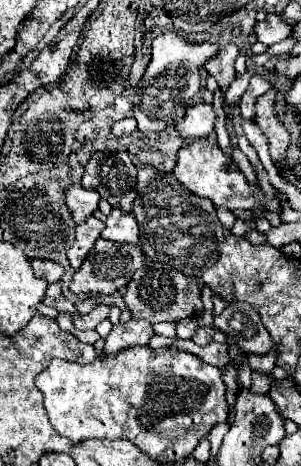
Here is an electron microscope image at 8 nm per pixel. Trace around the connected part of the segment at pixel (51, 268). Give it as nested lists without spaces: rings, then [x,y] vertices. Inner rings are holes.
[[[38,258],[32,260],[32,268],[34,268],[34,276],[36,276],[36,278],[44,278],[44,280],[48,280],[50,284],[52,284],[52,282],[58,282],[58,280],[62,278],[62,272],[64,272],[64,268],[62,268],[58,262],[38,260]]]

